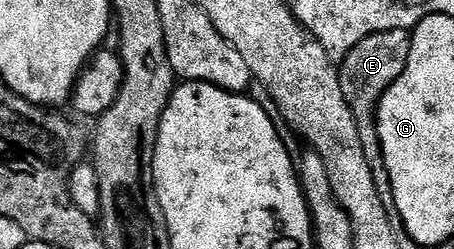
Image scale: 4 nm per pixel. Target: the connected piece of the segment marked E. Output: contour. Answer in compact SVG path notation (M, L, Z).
M405 29L397 31L381 31L377 35L369 35L369 39L361 39L357 47L349 51L349 55L344 57L338 66L339 82L341 91L345 91L345 103L351 105L353 115L357 119L357 131L361 135L361 147L365 147L365 159L373 171L373 183L377 183L377 195L384 199L390 199L393 195L393 183L389 183L389 171L385 171L385 155L381 151L381 139L377 135L377 123L375 122L375 112L379 110L379 101L385 95L385 91L405 71L405 63L409 59L411 50L411 33Z

